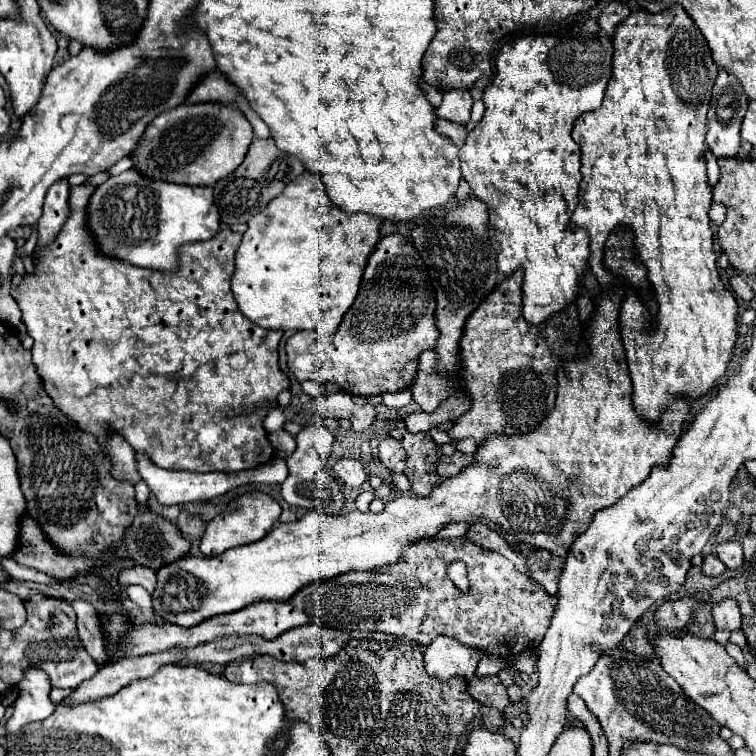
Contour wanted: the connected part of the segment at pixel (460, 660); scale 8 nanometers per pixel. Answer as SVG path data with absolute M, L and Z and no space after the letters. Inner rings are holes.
M438 636L424 652L424 666L432 678L448 680L452 676L472 678L484 652L464 646L454 638Z

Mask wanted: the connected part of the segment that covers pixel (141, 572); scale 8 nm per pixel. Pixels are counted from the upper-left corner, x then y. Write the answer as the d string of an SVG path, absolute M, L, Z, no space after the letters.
M134 565L122 569L118 575L118 583L121 587L141 585L151 594L156 587L157 580L153 570Z

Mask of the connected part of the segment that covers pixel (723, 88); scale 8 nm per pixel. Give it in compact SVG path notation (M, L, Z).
M720 70L712 88L708 110L708 136L706 142L714 156L736 156L740 150L740 124L748 108L738 78L728 70Z

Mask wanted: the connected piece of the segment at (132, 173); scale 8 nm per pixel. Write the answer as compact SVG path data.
M126 170L118 176L110 176L108 182L100 184L90 198L88 226L94 232L96 242L104 254L120 260L128 260L136 266L148 266L156 270L178 270L178 248L186 242L210 240L220 230L220 214L214 204L210 186L188 186L152 180L138 170Z

